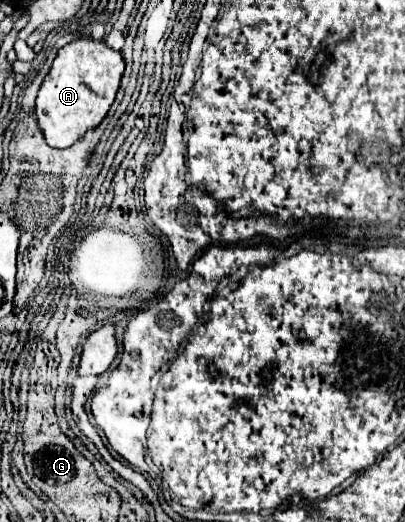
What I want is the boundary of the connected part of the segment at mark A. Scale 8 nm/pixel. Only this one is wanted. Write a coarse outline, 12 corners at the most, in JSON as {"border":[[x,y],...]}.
{"border":[[79,37],[59,49],[35,115],[71,147],[115,101],[121,51]]}

